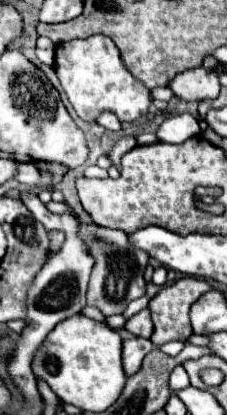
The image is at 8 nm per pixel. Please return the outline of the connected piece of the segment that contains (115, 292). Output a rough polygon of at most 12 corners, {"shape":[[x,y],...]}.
{"shape":[[79,225],[95,255],[87,305],[121,315],[145,293],[127,233]]}

